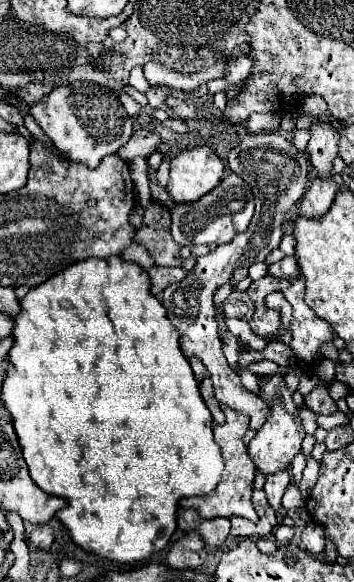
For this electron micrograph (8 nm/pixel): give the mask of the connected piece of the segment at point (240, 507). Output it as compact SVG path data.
M229 406L223 408L227 422L223 426L213 424L213 434L215 434L215 442L221 446L223 452L223 460L225 460L225 472L223 478L219 482L219 488L209 494L209 496L193 496L193 498L183 498L179 504L181 508L193 508L199 512L199 516L203 520L211 520L217 516L223 518L231 518L231 516L243 516L251 522L257 522L257 512L253 510L253 502L251 502L251 494L253 494L253 478L255 478L255 464L247 454L247 446L243 442L243 436L249 428L249 418L247 414L241 414Z

